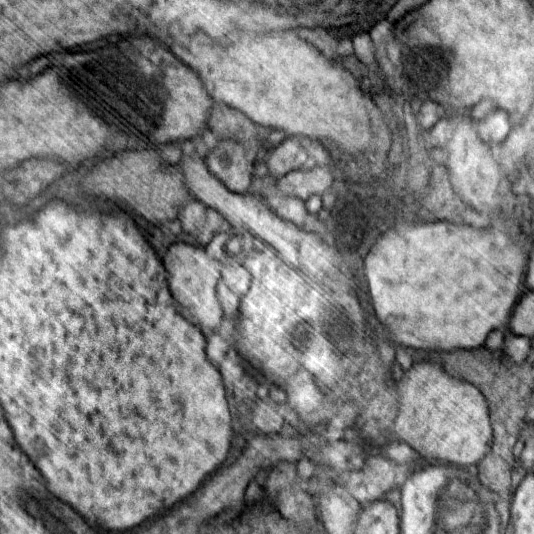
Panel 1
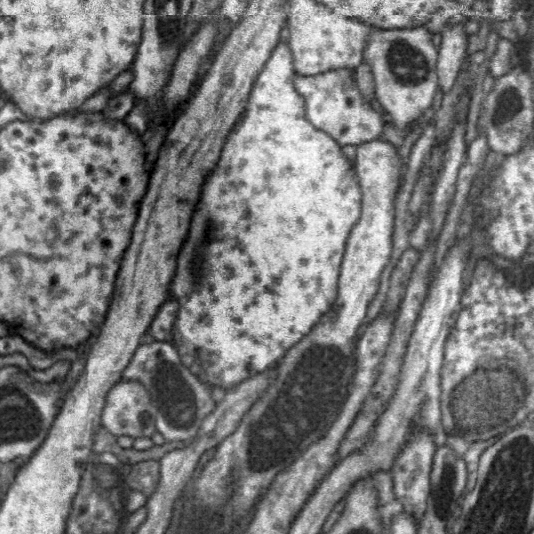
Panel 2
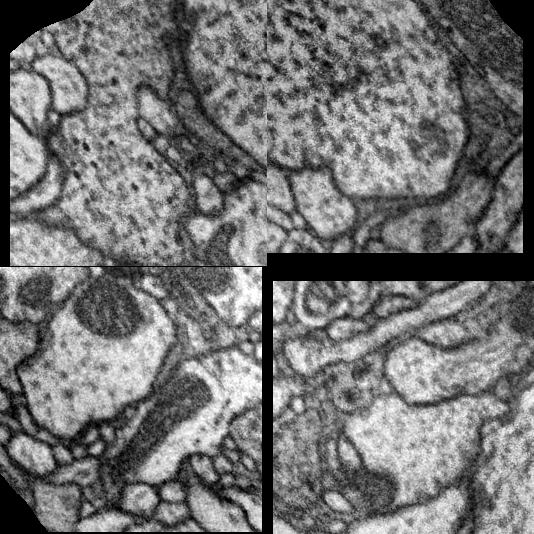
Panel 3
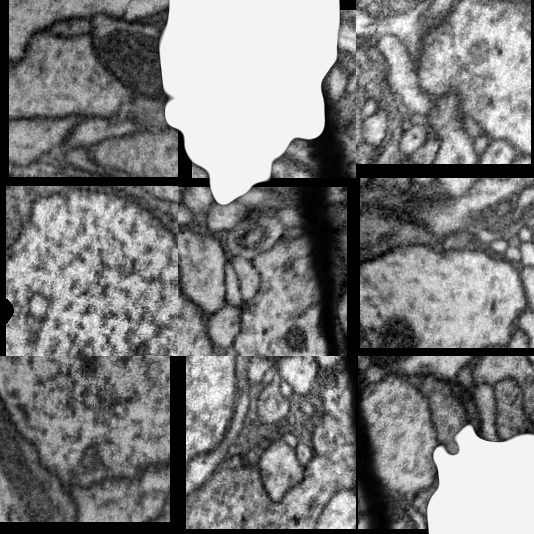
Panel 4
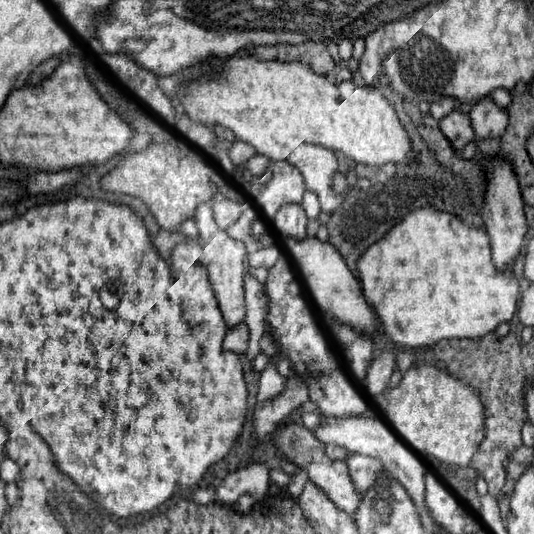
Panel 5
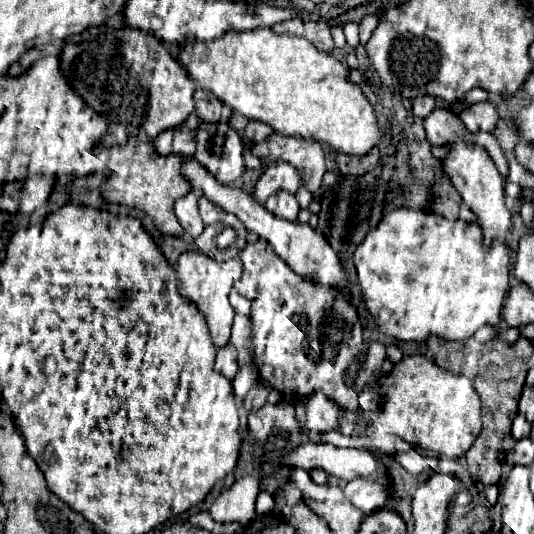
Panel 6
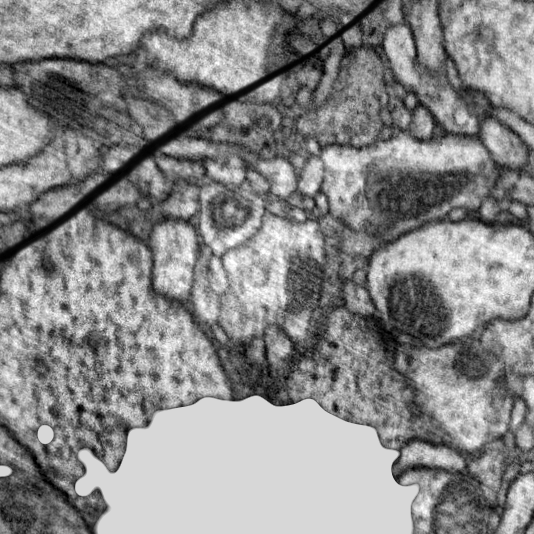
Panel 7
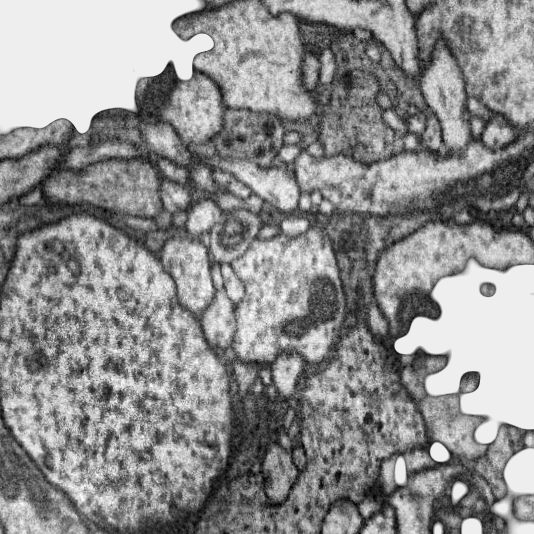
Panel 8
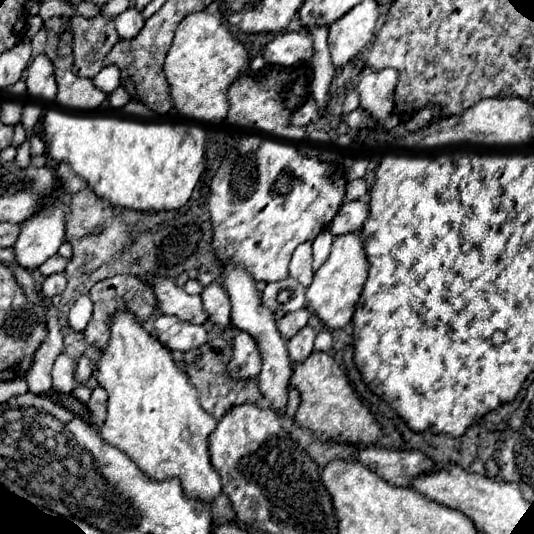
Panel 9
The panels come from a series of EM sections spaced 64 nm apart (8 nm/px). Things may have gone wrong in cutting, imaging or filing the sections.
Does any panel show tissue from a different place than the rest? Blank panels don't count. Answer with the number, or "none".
2

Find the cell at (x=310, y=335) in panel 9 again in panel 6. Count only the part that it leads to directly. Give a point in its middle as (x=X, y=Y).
(x=186, y=209)

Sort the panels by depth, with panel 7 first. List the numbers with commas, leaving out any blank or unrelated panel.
7, 3, 8, 4, 9, 1, 6, 5

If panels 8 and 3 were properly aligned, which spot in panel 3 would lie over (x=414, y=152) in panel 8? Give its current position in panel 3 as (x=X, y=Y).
(x=205, y=442)

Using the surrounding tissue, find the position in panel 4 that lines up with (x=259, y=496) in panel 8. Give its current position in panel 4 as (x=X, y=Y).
(x=251, y=482)

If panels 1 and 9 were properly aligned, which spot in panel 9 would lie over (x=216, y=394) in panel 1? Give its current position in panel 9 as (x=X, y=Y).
(x=385, y=169)

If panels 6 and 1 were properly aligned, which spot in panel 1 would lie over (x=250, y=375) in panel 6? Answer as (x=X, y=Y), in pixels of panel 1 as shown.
(x=240, y=367)

